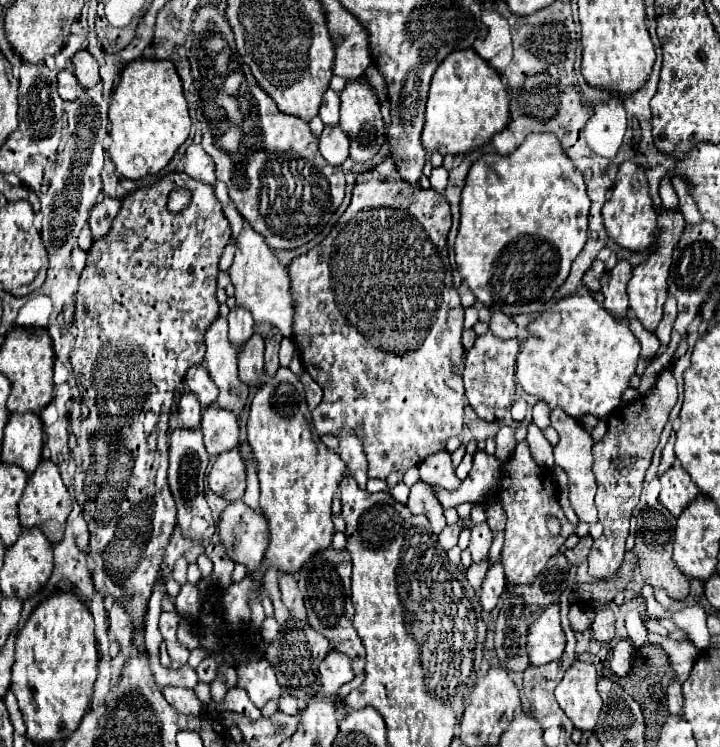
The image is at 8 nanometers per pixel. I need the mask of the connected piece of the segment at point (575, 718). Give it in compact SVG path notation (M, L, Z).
M574 661L558 683L554 695L560 709L580 731L594 731L602 709L602 697L596 691L598 673L592 663Z

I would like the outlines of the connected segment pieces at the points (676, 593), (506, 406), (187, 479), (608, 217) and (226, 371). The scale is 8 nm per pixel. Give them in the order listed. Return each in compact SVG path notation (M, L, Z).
M662 503L654 505L652 509L644 509L638 517L638 527L636 527L636 545L634 553L638 557L638 569L642 573L644 583L664 589L672 599L686 599L688 589L690 589L690 579L684 577L680 571L676 571L676 565L672 561L672 539L674 539L674 529L676 529L676 517L672 517Z
M490 331L484 335L478 335L474 345L466 351L466 357L464 357L466 399L480 419L496 421L498 413L504 411L506 415L510 411L514 403L514 391L516 391L516 383L514 383L516 355L518 355L516 339L500 339Z
M178 425L170 433L168 483L170 483L170 491L172 491L176 507L178 507L178 525L182 529L182 535L192 541L208 541L216 531L214 519L210 515L210 507L204 499L206 467L208 467L208 453L206 453L204 441L200 437L200 431L198 429L184 429L184 425Z
M630 161L622 163L618 177L616 177L616 185L612 189L612 197L606 201L602 209L602 217L604 217L604 227L606 227L608 237L612 237L620 247L634 251L634 253L642 253L652 247L652 243L656 241L656 233L658 233L658 227L656 227L658 213L652 205L644 171L638 165Z
M218 315L218 319L212 321L210 329L206 329L204 363L210 371L210 377L220 389L220 407L230 409L234 415L240 415L248 397L248 385L242 383L238 377L236 353L236 347L228 339L228 323L224 317Z

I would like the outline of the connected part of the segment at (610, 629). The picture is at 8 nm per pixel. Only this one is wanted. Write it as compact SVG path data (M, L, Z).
M604 607L596 613L596 619L592 623L592 637L600 643L610 643L616 637L614 611L610 607Z

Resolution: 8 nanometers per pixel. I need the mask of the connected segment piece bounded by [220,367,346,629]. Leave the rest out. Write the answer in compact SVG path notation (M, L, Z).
M280 367L278 373L256 391L250 403L246 431L258 463L260 509L270 525L270 545L256 577L230 583L220 593L220 597L224 597L224 621L228 621L228 625L236 625L236 629L250 621L248 599L262 587L262 575L270 565L276 565L284 573L294 573L310 561L318 549L326 549L332 543L334 523L330 503L346 473L340 455L328 449L320 441L316 429L312 429L312 413L306 405L304 385L288 367Z

